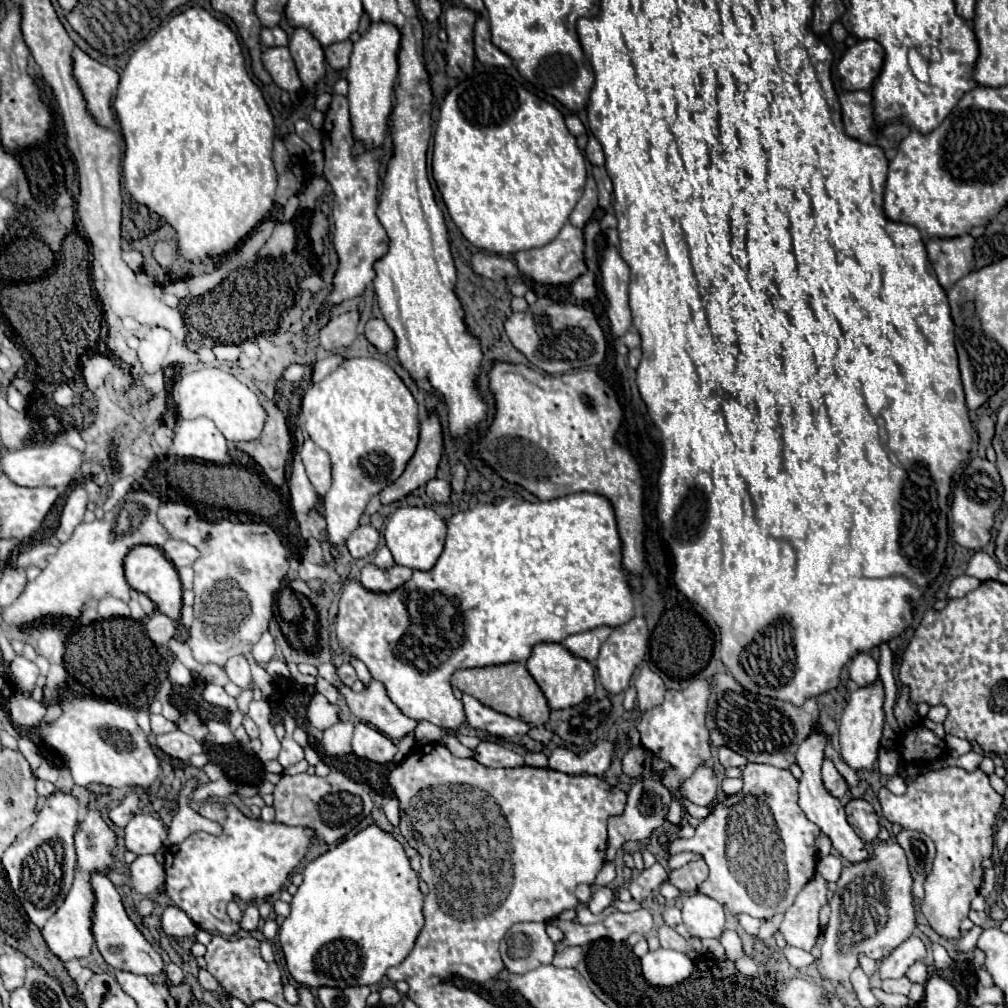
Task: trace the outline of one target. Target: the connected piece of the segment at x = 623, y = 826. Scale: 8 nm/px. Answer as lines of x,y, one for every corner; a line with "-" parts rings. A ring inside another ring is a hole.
639,778
629,794
627,794
627,806
623,816
617,816
613,820
609,820
609,844
607,844
607,860
615,860
617,850
621,848
621,844
635,840
641,842
645,838
649,838
657,828
663,826
665,818
667,818
667,810
671,804
671,792
655,778

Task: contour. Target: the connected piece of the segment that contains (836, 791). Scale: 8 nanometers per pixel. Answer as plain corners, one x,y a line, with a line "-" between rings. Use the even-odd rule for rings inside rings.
831,758
823,760
823,784
825,788
835,796
835,798
843,798
847,794
847,782
845,778
839,774
839,770
835,768

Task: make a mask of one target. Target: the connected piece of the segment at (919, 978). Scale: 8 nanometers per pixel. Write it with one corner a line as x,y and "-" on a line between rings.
917,962
917,964
913,964
909,970
907,970
907,974
905,974
911,982
919,982
919,984
925,984
925,980
929,978
929,974
927,974
927,970
925,970
925,964
923,962

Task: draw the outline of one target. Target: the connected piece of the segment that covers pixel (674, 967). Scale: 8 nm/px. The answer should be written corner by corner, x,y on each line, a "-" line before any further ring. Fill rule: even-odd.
659,948
647,952
641,958
641,970
645,980
655,986
673,986
687,980
693,972
693,962
685,952

